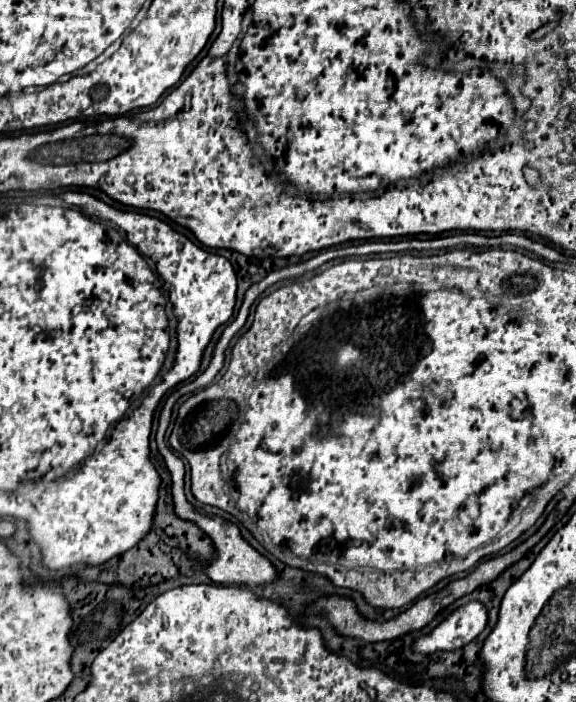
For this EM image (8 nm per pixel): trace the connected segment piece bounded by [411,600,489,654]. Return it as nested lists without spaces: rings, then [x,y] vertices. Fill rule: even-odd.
[[[471,600],[453,610],[449,616],[445,616],[441,624],[437,624],[429,634],[419,636],[413,642],[411,650],[419,654],[459,650],[485,630],[487,620],[489,614],[485,604],[479,600]]]

